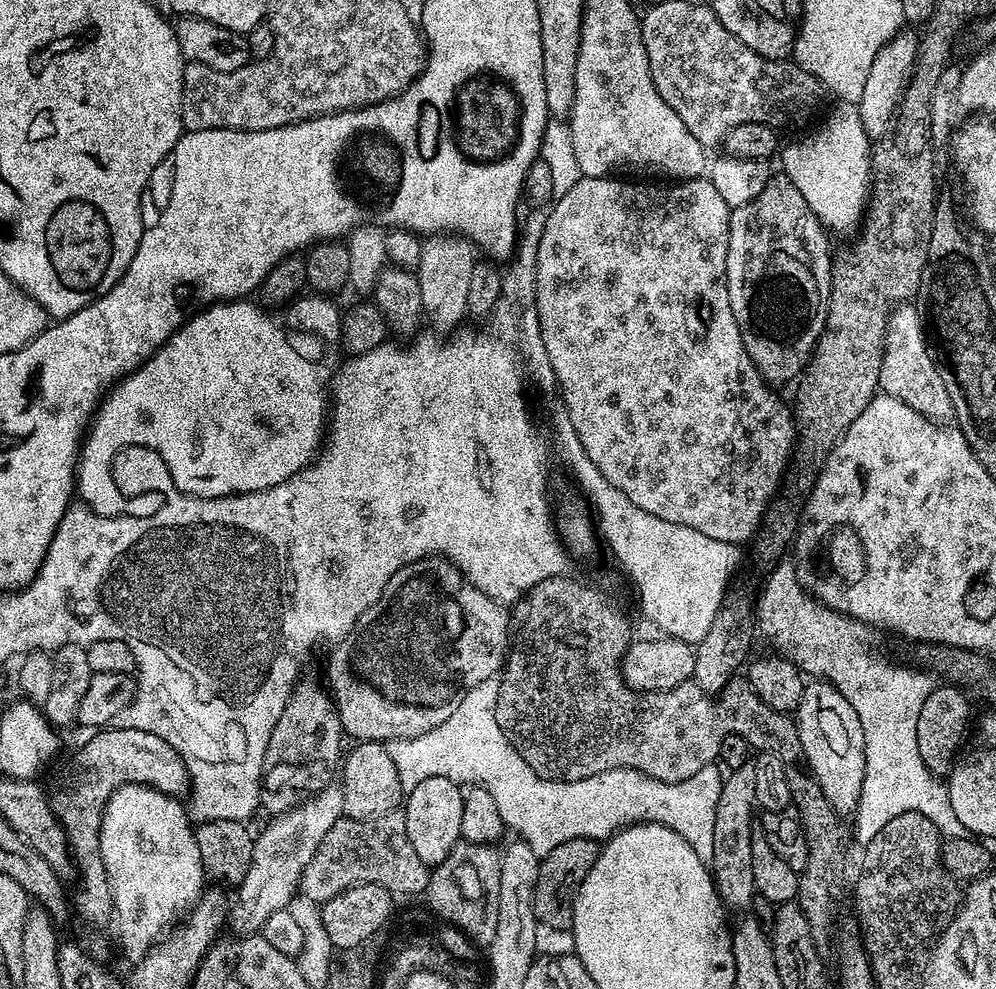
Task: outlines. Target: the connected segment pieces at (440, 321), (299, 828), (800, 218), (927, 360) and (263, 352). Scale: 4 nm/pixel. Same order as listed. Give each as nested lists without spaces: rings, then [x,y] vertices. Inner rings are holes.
[[[432,234],[423,241],[420,265],[414,271],[418,278],[418,290],[422,290],[424,316],[427,323],[429,320],[437,328],[433,328],[437,333],[455,333],[465,323],[468,316],[466,293],[470,290],[470,274],[477,263],[478,256],[472,241],[462,236]]]
[[[332,782],[327,788],[309,796],[298,807],[269,819],[272,821],[260,833],[255,833],[250,870],[246,870],[246,878],[235,889],[236,900],[234,896],[228,910],[226,924],[235,935],[257,935],[270,914],[287,909],[288,903],[298,892],[306,862],[314,858],[314,850],[322,846],[322,838],[326,838],[330,826],[334,826],[334,822],[343,816],[342,790],[339,783]]]
[[[773,175],[766,190],[762,190],[754,202],[746,202],[746,206],[738,206],[730,211],[726,250],[730,310],[742,334],[744,352],[750,354],[754,366],[769,385],[777,386],[792,379],[795,381],[805,371],[824,333],[828,296],[832,293],[833,257],[828,256],[828,239],[829,233],[814,210],[810,210],[810,202],[802,198],[799,183],[793,177],[791,180],[788,176]]]
[[[904,302],[891,309],[886,320],[886,347],[883,349],[880,361],[879,387],[886,390],[887,395],[898,398],[898,402],[906,402],[906,406],[918,410],[918,414],[922,414],[927,420],[933,420],[936,424],[944,426],[955,421],[956,411],[950,402],[950,390],[946,390],[946,382],[937,379],[939,367],[931,361],[930,347],[924,341],[924,336],[924,321],[915,314],[911,303]]]
[[[319,294],[301,295],[291,301],[283,311],[271,312],[267,307],[256,302],[251,304],[252,302],[248,298],[226,300],[218,304],[209,304],[207,308],[197,311],[195,315],[185,320],[183,326],[142,367],[125,376],[101,399],[100,407],[97,408],[82,441],[75,479],[75,483],[78,485],[79,499],[93,512],[120,514],[125,511],[125,504],[122,503],[114,490],[107,487],[100,471],[101,466],[112,457],[113,452],[116,452],[120,444],[127,445],[134,442],[153,444],[162,453],[162,459],[170,466],[171,473],[176,475],[182,491],[189,496],[201,496],[203,500],[218,498],[219,496],[239,496],[242,492],[261,492],[267,488],[273,488],[286,482],[291,476],[298,474],[315,461],[321,451],[322,441],[326,436],[326,421],[330,416],[330,396],[328,393],[330,381],[337,371],[338,361],[342,356],[341,309],[336,309],[327,295]]]

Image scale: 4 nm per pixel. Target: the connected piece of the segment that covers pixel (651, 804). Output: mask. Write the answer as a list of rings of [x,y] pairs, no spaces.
[[[499,675],[486,678],[486,682],[468,689],[466,698],[458,702],[458,710],[442,726],[434,726],[434,730],[418,734],[413,740],[387,741],[390,759],[398,769],[398,782],[402,782],[404,789],[418,786],[426,778],[450,778],[455,784],[485,788],[490,798],[494,798],[498,814],[502,814],[505,829],[516,832],[512,834],[524,840],[541,858],[550,854],[554,846],[570,842],[570,838],[604,842],[621,828],[643,822],[666,825],[690,842],[690,850],[698,858],[711,861],[714,818],[725,781],[715,763],[709,762],[698,774],[673,784],[650,778],[633,768],[602,770],[602,774],[590,774],[590,778],[581,780],[543,780],[530,770],[518,750],[514,750],[512,741],[502,734],[502,726],[498,726],[499,689]]]

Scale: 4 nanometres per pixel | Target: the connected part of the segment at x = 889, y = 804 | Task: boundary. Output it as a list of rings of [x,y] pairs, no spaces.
[[[918,746],[892,748],[894,752],[866,752],[866,778],[862,782],[862,794],[854,813],[857,845],[869,844],[886,822],[907,812],[926,814],[943,837],[968,836],[966,826],[958,822],[958,814],[954,814],[954,806],[950,806],[947,783],[929,772],[926,762],[922,762],[922,754],[918,754]]]

